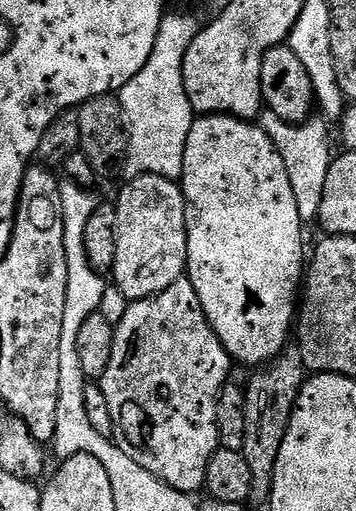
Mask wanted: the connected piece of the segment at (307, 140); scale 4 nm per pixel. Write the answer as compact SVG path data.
M264 109L259 116L259 125L275 144L283 156L284 167L295 195L296 208L299 209L303 224L314 223L317 219L319 206L323 200L323 189L327 180L327 172L333 159L329 142L328 123L321 118L311 118L306 123L287 122L276 116L269 109Z

